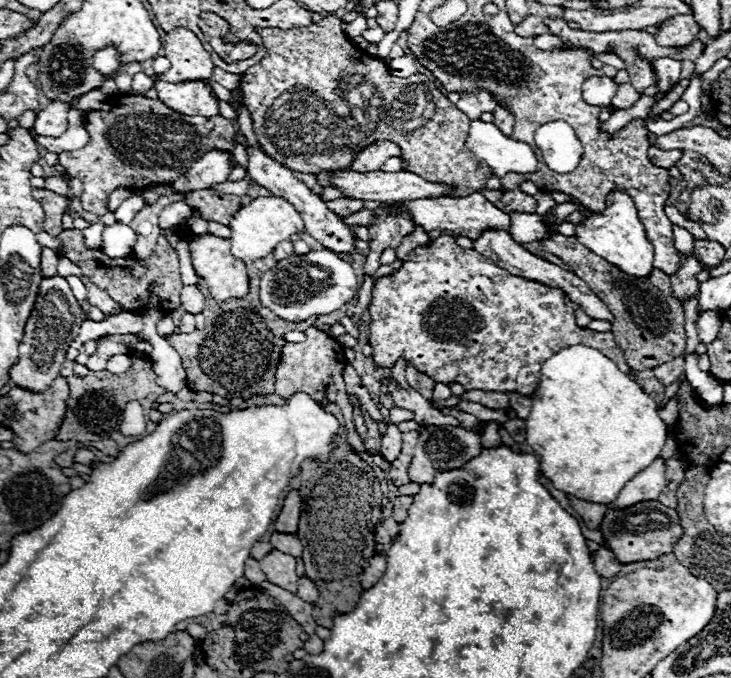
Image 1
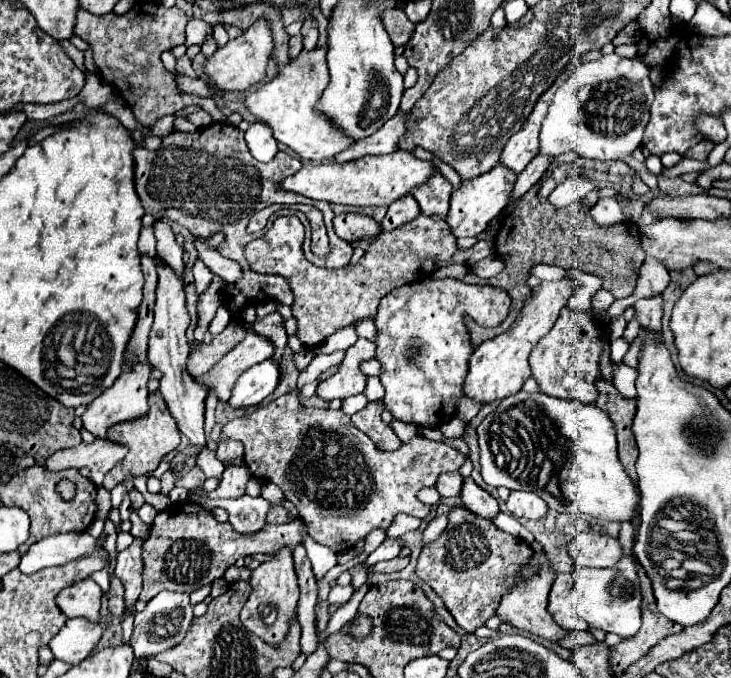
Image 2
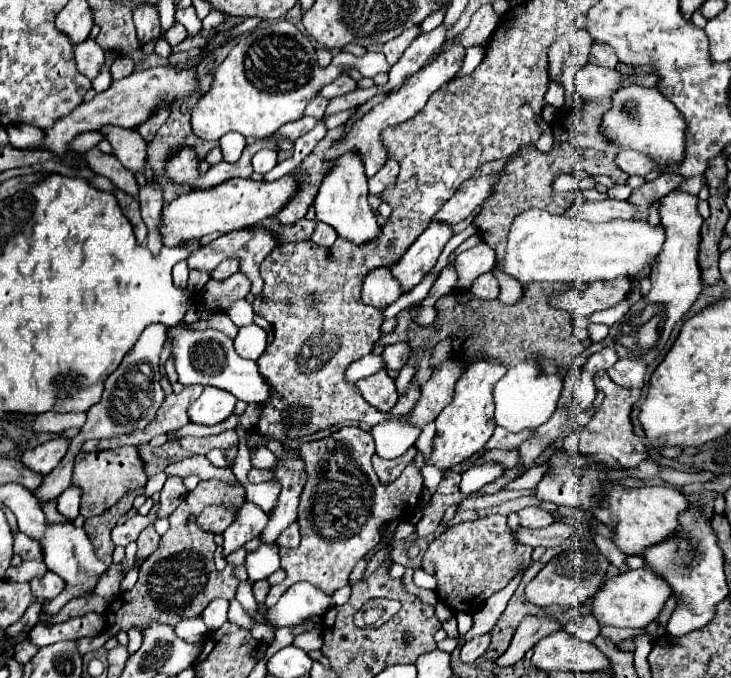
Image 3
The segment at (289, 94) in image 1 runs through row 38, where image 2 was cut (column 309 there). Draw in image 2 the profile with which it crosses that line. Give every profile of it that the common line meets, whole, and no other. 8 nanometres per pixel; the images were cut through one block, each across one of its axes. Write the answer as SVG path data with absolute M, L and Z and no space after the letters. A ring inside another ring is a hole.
M418 214L416 220L392 230L380 232L376 236L364 256L350 266L328 270L316 268L302 254L304 226L296 216L280 216L272 224L272 228L258 240L252 240L244 246L244 256L248 266L260 274L276 274L282 276L292 294L292 314L298 322L296 336L304 344L304 348L320 346L334 332L358 324L362 320L374 318L380 298L392 292L398 286L412 284L416 280L430 278L434 270L448 264L464 264L472 268L476 262L494 254L494 242L480 240L476 246L462 250L456 244L456 238L450 234L444 218L432 218L426 214Z

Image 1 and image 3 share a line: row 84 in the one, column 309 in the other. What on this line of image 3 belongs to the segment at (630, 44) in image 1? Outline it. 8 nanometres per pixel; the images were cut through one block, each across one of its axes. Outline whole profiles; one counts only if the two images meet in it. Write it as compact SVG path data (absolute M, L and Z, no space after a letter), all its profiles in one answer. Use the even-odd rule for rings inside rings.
M312 630L308 634L300 634L300 636L294 638L294 644L298 648L304 648L306 652L320 650L322 648L322 634L320 634L320 630Z

